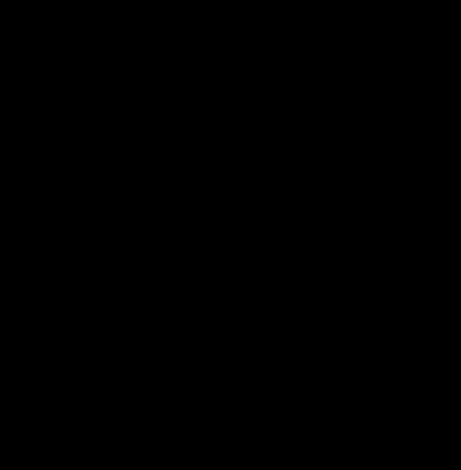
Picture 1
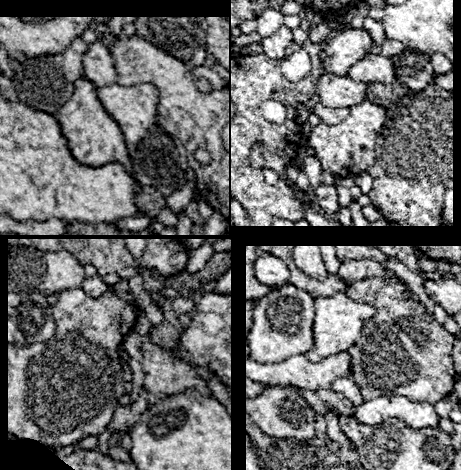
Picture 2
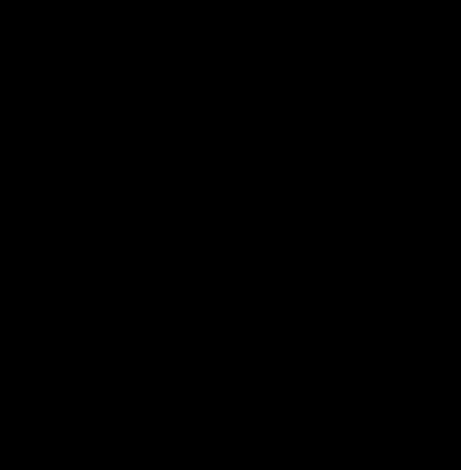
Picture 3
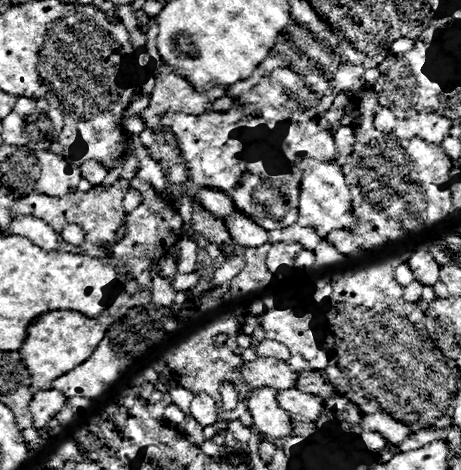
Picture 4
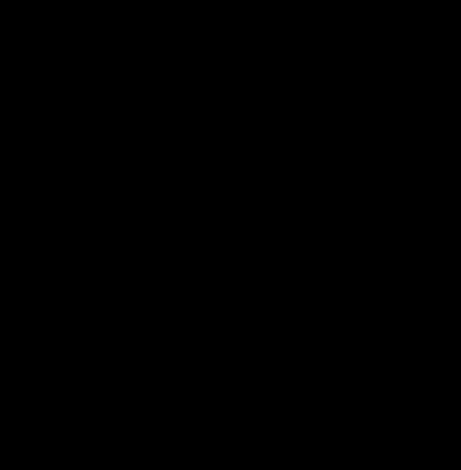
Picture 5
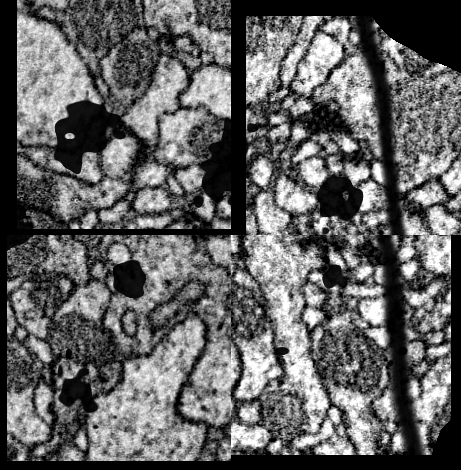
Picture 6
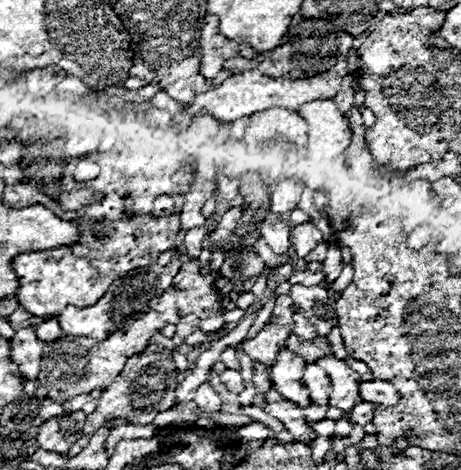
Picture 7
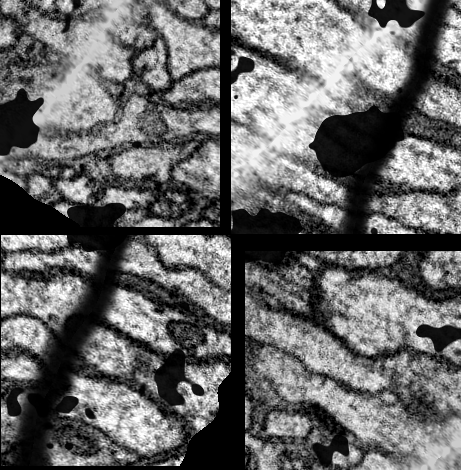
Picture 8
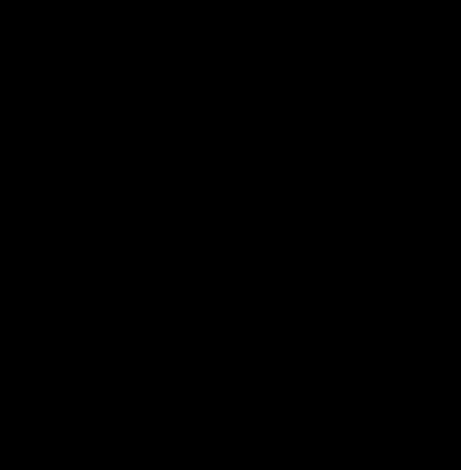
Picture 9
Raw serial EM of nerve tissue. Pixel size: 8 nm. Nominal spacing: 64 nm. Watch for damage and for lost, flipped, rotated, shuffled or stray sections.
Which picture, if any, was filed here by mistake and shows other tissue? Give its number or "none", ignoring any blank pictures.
8

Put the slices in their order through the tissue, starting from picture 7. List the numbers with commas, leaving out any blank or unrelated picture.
7, 6, 4, 2

